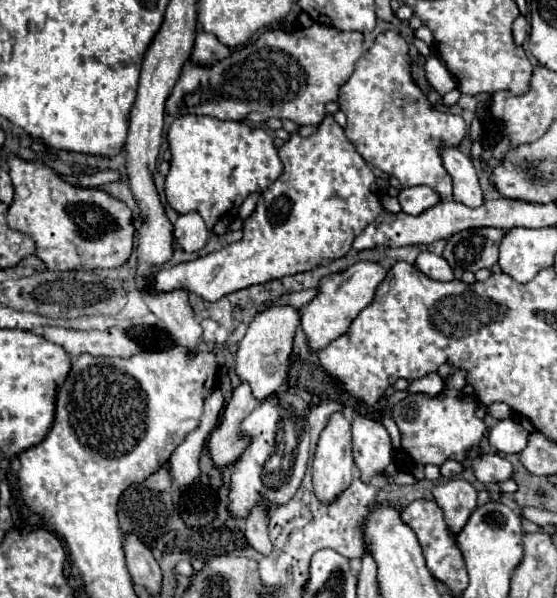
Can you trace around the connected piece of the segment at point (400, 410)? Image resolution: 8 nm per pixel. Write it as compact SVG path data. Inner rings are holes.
M457 371L445 379L445 393L439 397L425 397L425 395L411 395L393 405L391 415L399 427L403 439L403 451L409 455L413 463L419 465L443 465L447 459L463 461L467 449L477 447L483 433L485 423L483 419L475 417L477 403L461 399L459 391L467 383L463 371Z

